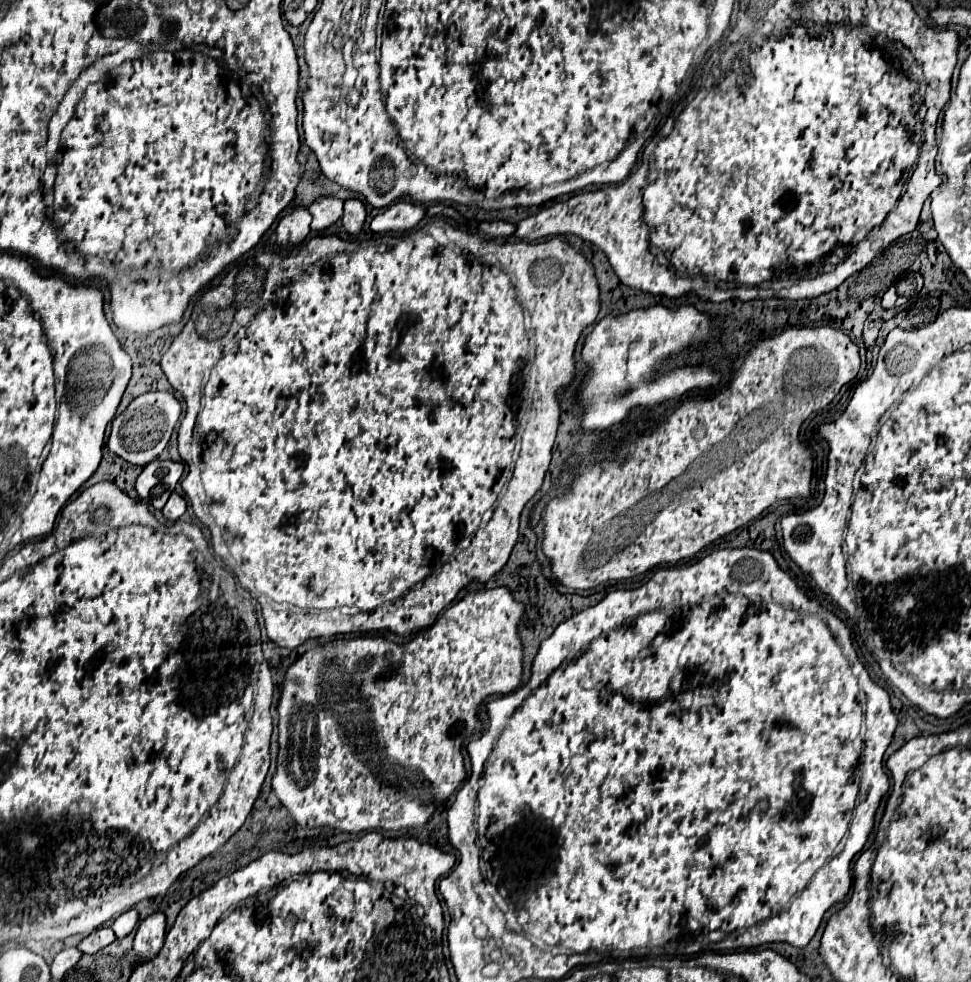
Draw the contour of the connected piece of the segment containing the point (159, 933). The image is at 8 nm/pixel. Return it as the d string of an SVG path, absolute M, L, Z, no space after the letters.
M154 913L148 919L144 919L136 931L134 937L134 951L142 961L148 961L156 957L156 953L162 949L166 937L166 915Z

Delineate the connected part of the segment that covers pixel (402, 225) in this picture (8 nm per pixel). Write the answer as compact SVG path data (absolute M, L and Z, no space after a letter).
M394 203L394 205L390 205L388 209L384 209L382 213L378 213L372 219L370 229L374 233L382 233L382 231L408 231L408 229L412 229L412 227L416 227L420 223L424 213L426 213L424 205Z

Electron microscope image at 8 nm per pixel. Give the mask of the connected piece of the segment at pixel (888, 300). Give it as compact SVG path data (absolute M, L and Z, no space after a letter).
M890 287L890 289L884 293L884 297L882 297L882 307L884 307L884 309L900 307L902 303L904 303L904 297L900 297L900 295L896 293L896 287Z

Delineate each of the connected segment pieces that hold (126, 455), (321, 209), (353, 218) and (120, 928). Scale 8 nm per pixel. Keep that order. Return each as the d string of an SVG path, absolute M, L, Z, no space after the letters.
M166 391L144 393L136 397L124 413L114 417L110 439L108 439L108 449L132 465L148 465L168 445L170 435L180 419L180 413L182 413L182 407L172 393L166 393Z
M322 197L308 211L312 213L312 231L322 231L342 217L342 201L338 197Z
M348 199L344 201L344 217L342 217L342 225L350 235L358 235L364 227L364 219L366 219L366 209L364 203L360 199Z
M128 909L128 911L124 911L124 913L112 923L112 929L114 929L116 937L122 939L122 937L126 937L126 935L136 927L136 923L138 923L138 911L136 911L136 909Z

